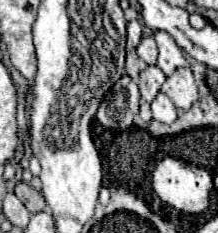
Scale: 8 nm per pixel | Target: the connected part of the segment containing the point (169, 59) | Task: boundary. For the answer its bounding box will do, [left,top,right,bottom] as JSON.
[153,30,187,76]

